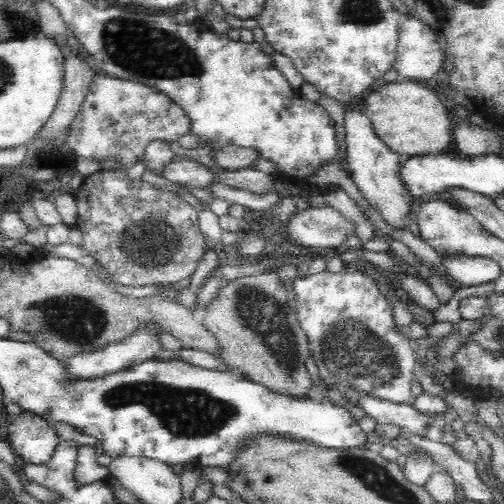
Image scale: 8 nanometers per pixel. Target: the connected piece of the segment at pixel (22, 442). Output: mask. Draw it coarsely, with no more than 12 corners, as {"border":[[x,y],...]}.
{"border":[[25,411],[7,441],[28,464],[46,462],[59,439],[48,419]]}

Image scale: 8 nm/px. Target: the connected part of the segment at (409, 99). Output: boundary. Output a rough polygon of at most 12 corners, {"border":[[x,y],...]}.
{"border":[[398,80],[363,114],[402,159],[441,154],[452,129],[442,95]]}

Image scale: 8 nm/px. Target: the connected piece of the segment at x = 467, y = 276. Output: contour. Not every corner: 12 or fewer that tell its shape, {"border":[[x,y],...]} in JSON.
{"border":[[488,257],[443,262],[462,287],[489,286],[502,267]]}

